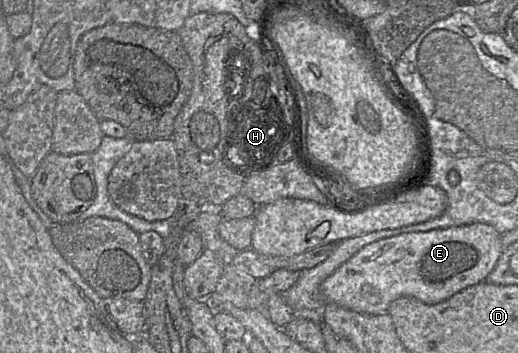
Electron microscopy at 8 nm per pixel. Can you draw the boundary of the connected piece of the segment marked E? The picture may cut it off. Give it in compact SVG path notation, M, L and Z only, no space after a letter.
M485 223L403 233L364 246L323 281L321 293L326 303L336 303L368 315L387 313L390 304L403 296L414 297L428 305L438 304L469 286L485 281L502 252L502 235L493 226Z

